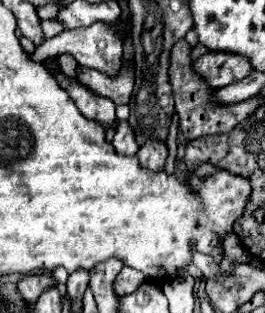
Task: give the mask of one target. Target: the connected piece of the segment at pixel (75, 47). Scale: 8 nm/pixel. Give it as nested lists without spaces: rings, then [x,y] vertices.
[[[120,17],[120,23],[116,23],[116,27],[104,27],[104,23],[94,23],[92,27],[62,31],[60,35],[56,35],[52,39],[46,39],[40,47],[36,47],[32,59],[34,61],[44,61],[46,57],[58,57],[62,53],[74,55],[80,65],[98,69],[106,75],[116,75],[118,69],[120,69],[122,53],[124,53],[124,17]]]

